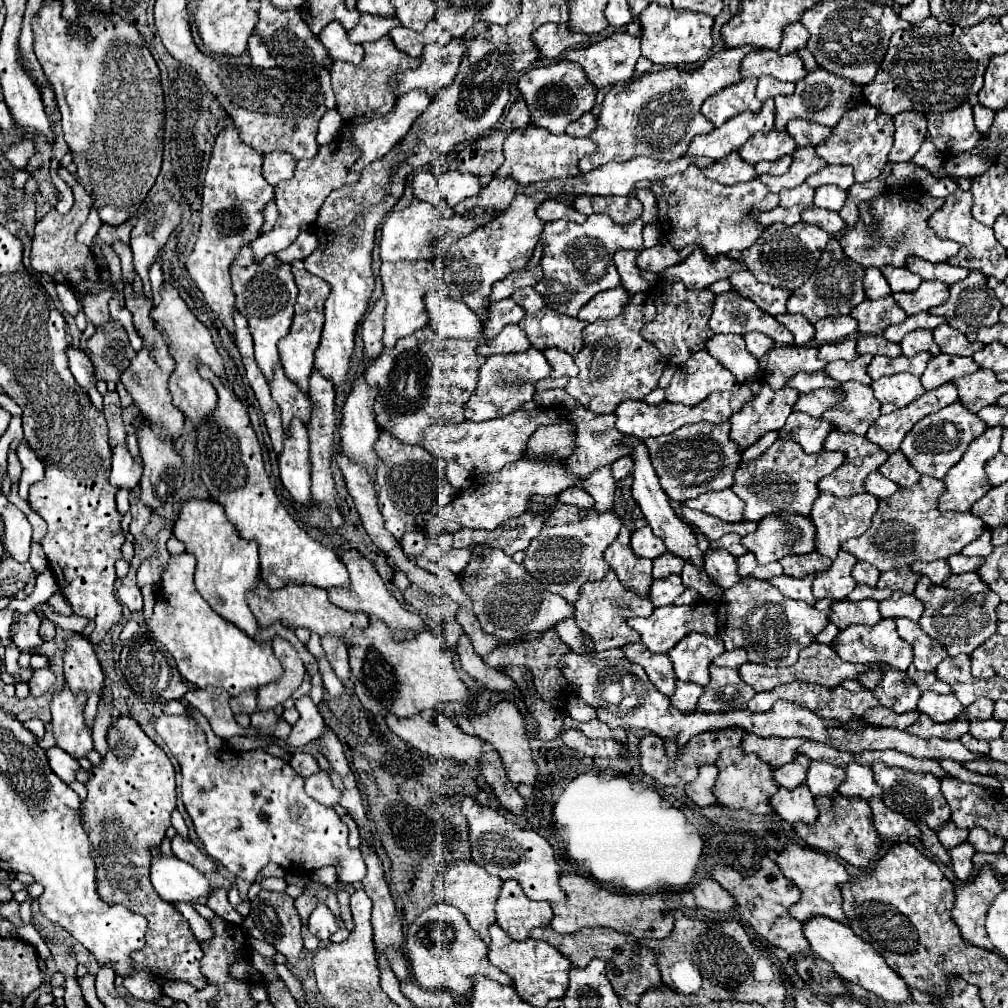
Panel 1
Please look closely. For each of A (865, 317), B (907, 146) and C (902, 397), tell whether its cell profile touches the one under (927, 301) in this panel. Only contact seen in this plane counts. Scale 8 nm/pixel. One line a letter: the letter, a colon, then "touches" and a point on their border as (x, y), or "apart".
A: touches (899, 305)
B: apart
C: apart

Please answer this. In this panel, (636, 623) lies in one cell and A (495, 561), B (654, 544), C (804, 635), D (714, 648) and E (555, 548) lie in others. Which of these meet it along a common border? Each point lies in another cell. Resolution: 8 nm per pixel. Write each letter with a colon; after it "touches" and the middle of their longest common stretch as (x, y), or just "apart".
A: apart
B: apart
C: touches (717, 620)
D: touches (687, 634)
E: apart

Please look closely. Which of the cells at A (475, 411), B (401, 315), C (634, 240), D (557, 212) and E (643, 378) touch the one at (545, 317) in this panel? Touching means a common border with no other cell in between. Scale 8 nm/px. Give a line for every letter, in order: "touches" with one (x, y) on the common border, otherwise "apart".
A: touches (537, 348)
B: apart
C: touches (549, 306)
D: apart
E: touches (583, 340)

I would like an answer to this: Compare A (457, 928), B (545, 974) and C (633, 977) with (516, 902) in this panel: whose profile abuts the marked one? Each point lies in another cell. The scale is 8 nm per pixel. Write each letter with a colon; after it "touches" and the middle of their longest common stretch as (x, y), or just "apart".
A: apart
B: touches (510, 936)
C: touches (536, 928)

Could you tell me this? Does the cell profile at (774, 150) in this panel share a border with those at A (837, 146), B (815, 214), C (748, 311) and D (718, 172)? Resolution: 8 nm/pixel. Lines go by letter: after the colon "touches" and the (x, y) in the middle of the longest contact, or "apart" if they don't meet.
A: apart
B: apart
C: apart
D: touches (744, 160)

